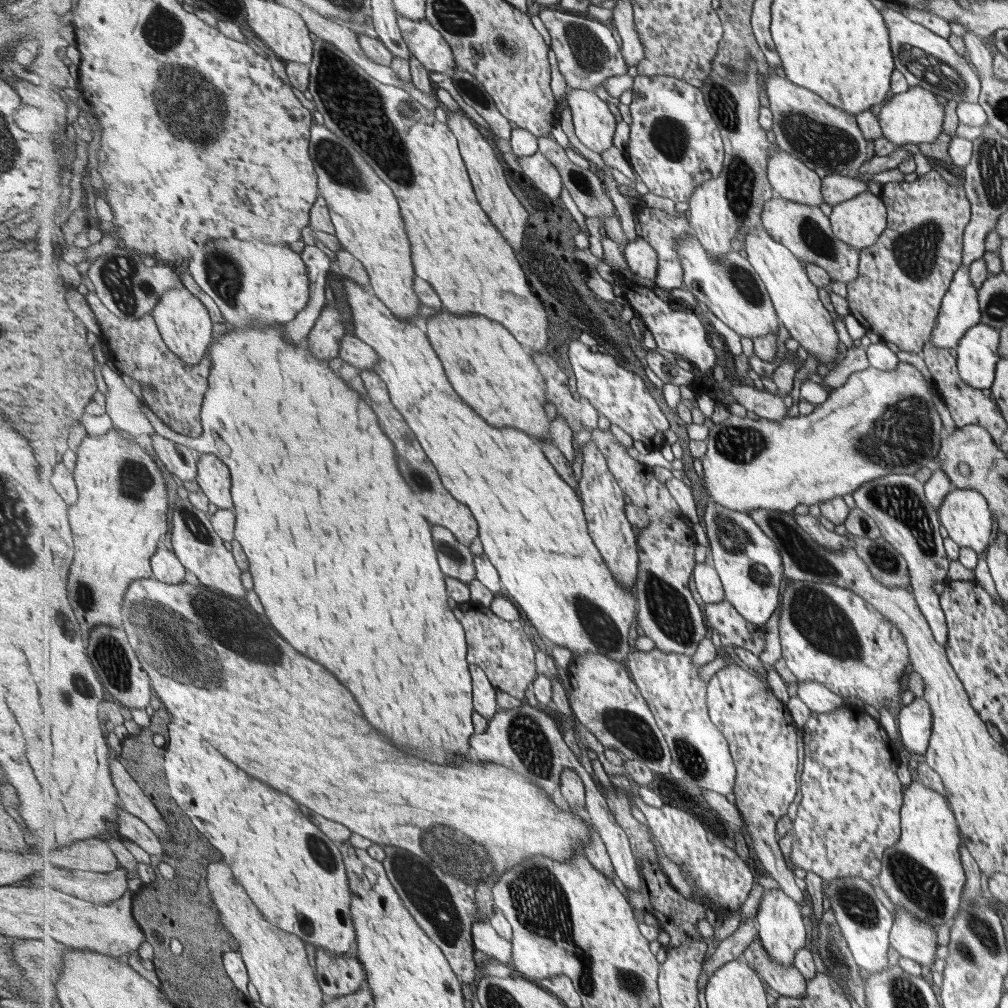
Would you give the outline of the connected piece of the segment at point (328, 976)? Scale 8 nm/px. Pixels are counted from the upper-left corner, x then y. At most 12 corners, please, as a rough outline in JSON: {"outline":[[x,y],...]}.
{"outline":[[317,950],[316,977],[329,998],[368,982],[354,952]]}

